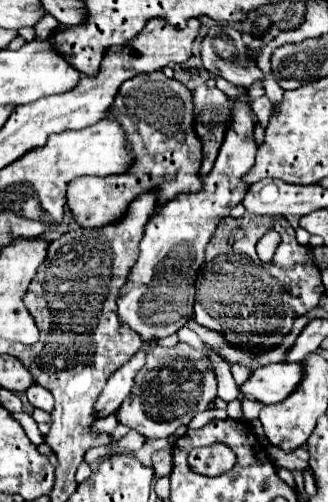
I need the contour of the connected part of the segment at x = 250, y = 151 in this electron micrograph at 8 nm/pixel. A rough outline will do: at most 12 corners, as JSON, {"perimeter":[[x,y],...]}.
{"perimeter":[[251,102],[203,188],[149,218],[117,300],[143,340],[193,318],[195,280],[217,224],[255,164]]}

